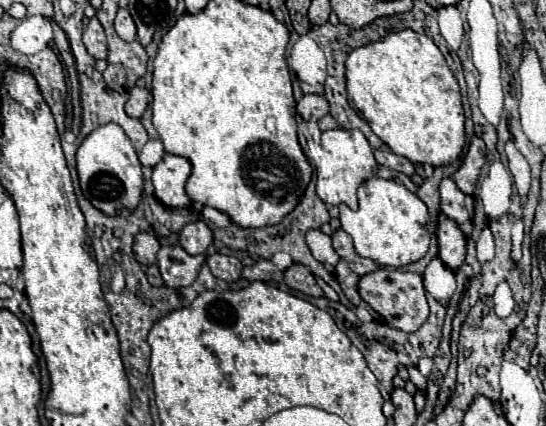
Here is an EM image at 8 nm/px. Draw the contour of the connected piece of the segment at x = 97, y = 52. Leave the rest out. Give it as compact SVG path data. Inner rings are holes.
M96 17L90 19L90 23L84 29L84 45L86 51L94 57L94 59L106 59L108 55L108 45L106 45L106 35L104 29L100 25L100 21Z

